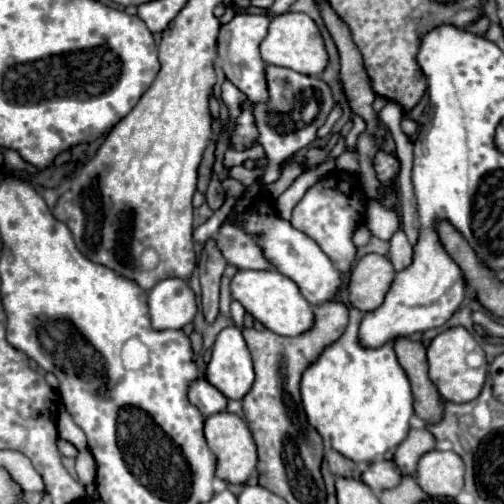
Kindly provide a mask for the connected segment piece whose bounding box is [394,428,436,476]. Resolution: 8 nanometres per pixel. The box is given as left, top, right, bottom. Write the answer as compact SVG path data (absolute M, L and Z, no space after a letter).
M410 430L408 438L396 448L394 462L404 476L416 476L416 464L420 456L436 448L436 438L428 430Z

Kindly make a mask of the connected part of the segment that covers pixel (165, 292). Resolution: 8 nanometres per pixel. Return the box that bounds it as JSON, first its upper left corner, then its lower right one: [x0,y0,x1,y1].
[148,278,198,330]

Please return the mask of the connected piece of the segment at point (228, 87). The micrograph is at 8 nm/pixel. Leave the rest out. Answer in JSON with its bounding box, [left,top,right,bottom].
[222,82,244,118]

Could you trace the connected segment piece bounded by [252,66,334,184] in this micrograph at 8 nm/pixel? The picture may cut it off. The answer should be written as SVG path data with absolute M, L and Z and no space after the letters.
M268 66L266 78L268 78L270 100L268 104L254 104L252 110L254 110L256 126L260 130L258 142L262 144L270 160L262 174L262 182L270 184L280 178L280 164L286 158L290 158L294 152L310 146L316 140L316 132L326 122L334 106L334 98L330 86L318 76L304 76L290 68Z

